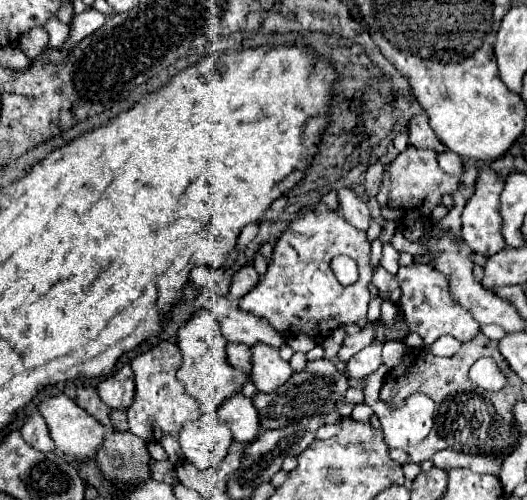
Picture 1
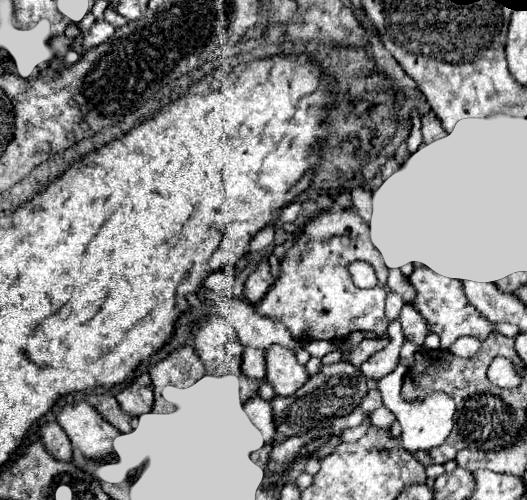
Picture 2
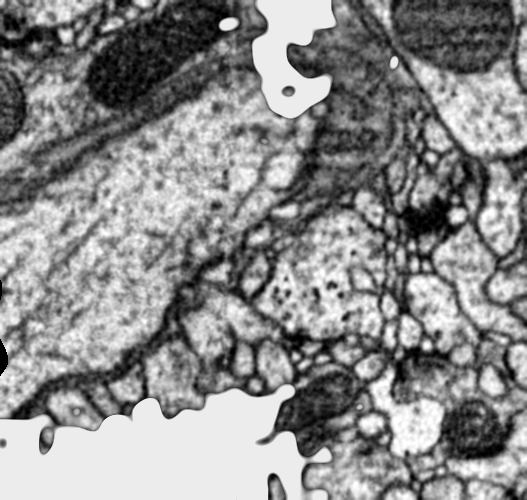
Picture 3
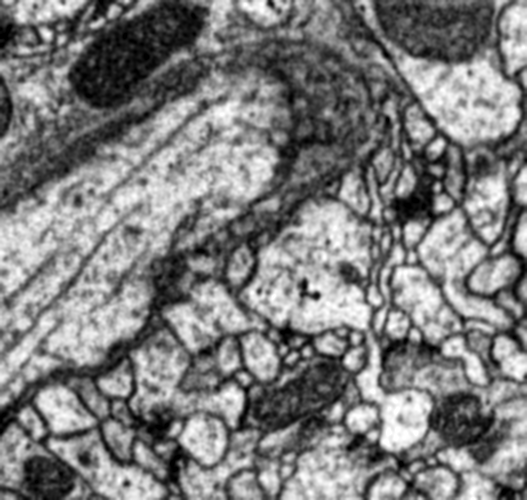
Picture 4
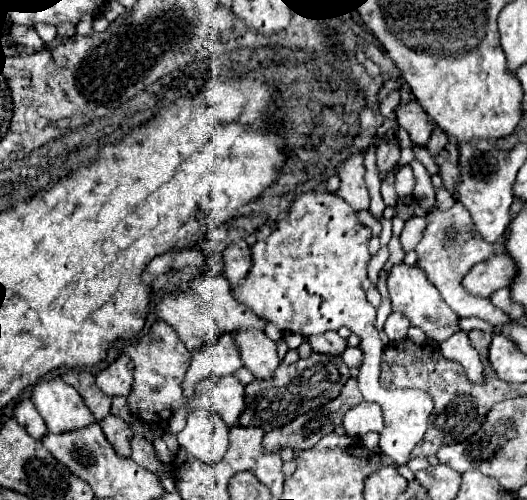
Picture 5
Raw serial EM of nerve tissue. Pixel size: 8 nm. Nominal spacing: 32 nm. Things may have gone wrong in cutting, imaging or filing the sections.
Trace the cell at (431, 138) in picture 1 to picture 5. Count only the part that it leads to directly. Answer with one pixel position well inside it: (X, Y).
(412, 118)

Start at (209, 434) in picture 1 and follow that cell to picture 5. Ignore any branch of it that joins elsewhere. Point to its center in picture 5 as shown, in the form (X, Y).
(206, 437)

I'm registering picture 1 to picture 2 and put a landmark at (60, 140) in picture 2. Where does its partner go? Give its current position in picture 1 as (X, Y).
(48, 128)

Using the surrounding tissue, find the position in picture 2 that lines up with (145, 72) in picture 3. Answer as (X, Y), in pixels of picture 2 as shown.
(138, 80)

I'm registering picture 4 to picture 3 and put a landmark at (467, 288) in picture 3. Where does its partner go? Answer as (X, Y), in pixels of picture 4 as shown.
(453, 279)

